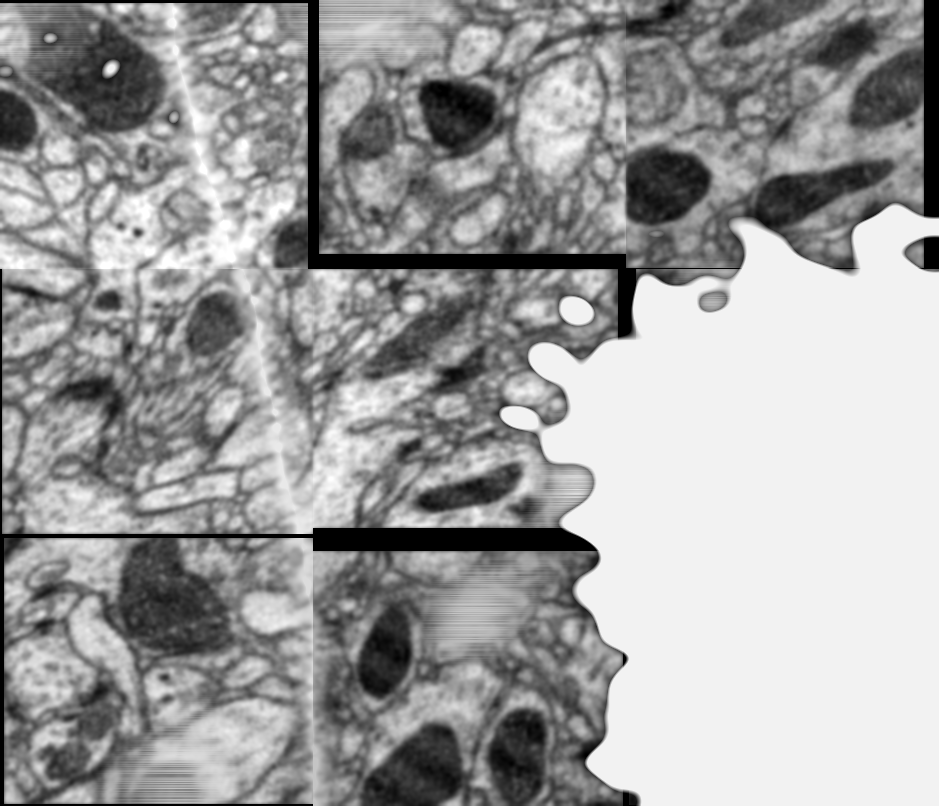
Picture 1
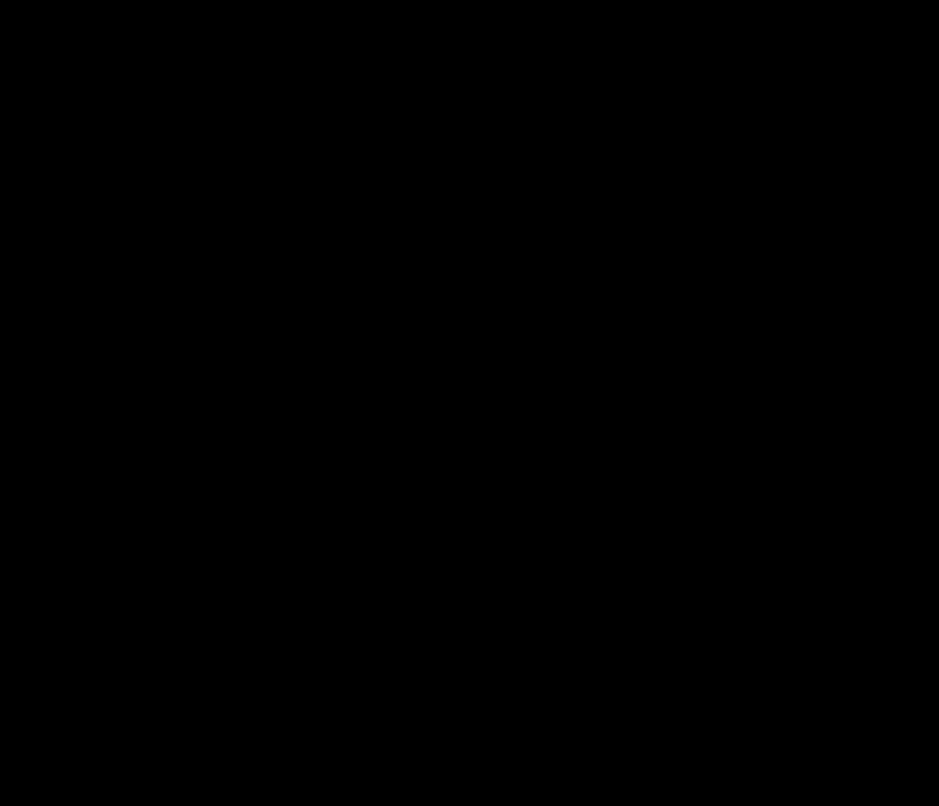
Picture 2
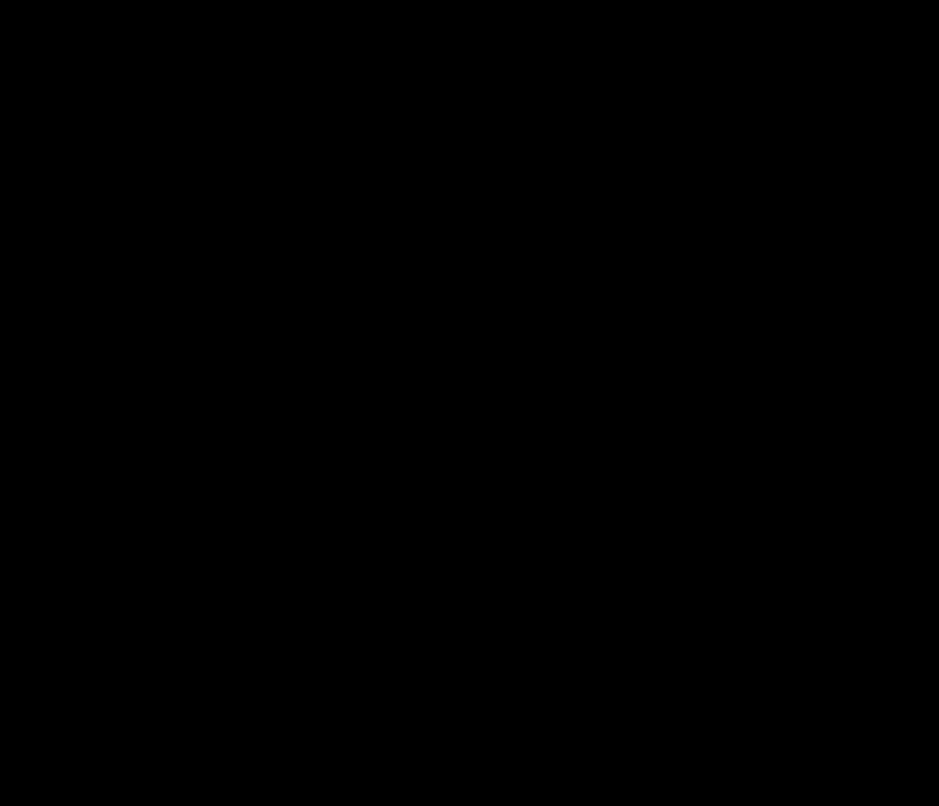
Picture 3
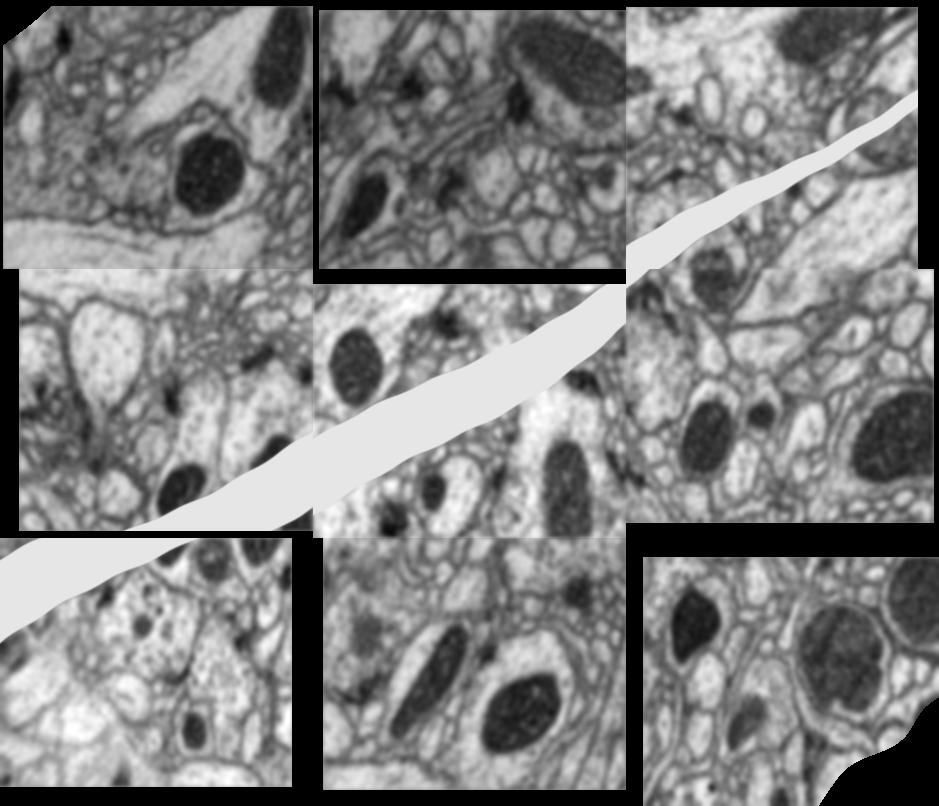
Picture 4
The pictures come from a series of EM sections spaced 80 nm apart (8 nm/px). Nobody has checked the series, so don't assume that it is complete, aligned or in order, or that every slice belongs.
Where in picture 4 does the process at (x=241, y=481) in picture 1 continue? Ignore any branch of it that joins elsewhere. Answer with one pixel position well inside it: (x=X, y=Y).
(x=534, y=227)

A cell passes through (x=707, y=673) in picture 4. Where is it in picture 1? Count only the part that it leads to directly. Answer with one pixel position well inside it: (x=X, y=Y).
(x=472, y=47)

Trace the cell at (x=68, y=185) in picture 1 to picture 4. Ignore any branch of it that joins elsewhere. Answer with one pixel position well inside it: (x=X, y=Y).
(x=905, y=329)

